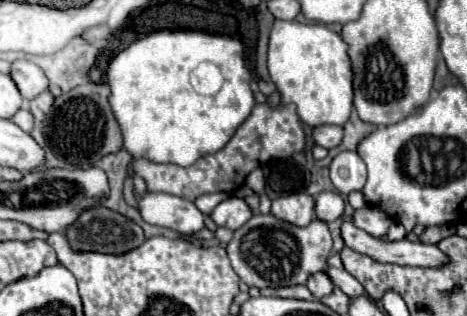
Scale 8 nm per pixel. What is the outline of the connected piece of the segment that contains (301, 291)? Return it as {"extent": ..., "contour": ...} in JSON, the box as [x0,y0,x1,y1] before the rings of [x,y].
{"extent":[262,286,312,300],"contour":[[[286,286],[286,288],[268,288],[262,290],[262,294],[278,296],[278,298],[298,298],[298,300],[312,300],[312,294],[308,294],[306,286]]]}

